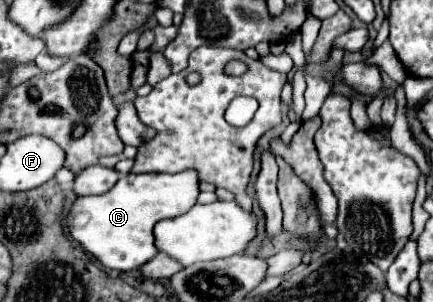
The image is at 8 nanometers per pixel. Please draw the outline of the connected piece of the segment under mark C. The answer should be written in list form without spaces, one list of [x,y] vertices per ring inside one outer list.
[[[195,171],[183,173],[129,173],[119,177],[115,187],[103,195],[77,197],[67,215],[73,241],[91,253],[103,267],[117,271],[139,269],[157,255],[153,245],[153,225],[165,217],[187,213],[197,199],[199,179]]]

